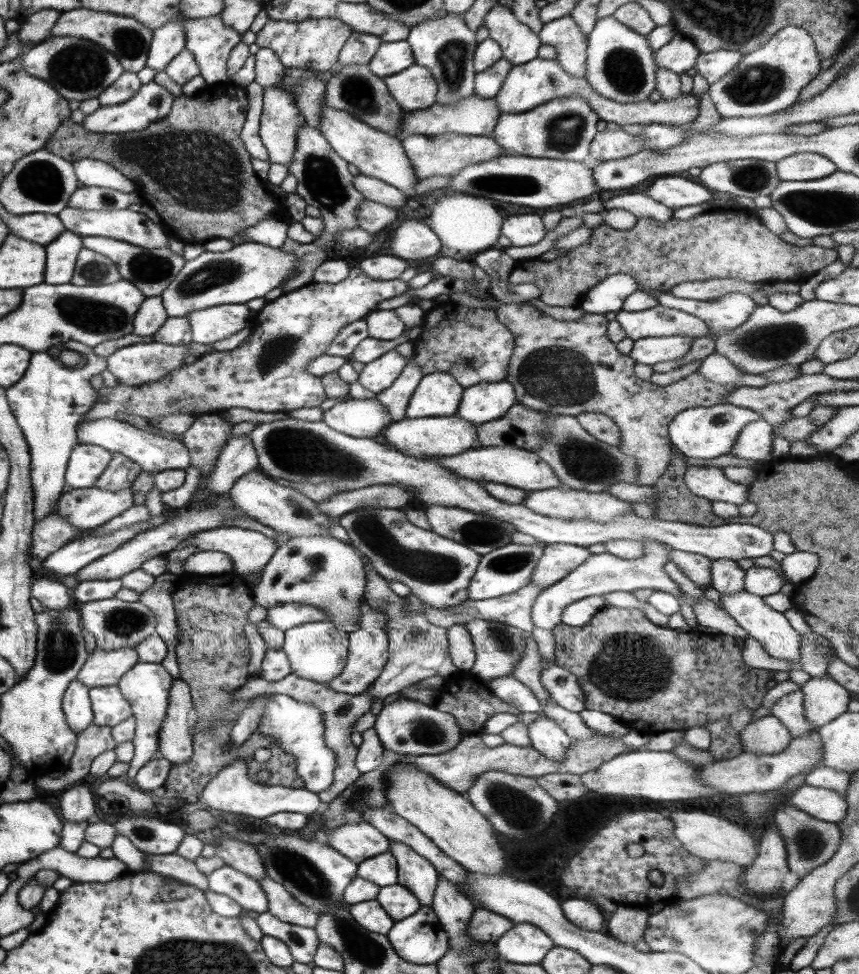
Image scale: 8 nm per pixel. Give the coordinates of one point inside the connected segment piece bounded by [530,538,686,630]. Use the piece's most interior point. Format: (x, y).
(602, 573)

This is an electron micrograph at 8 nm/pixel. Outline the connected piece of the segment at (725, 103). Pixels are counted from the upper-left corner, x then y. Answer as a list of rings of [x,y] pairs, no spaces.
[[[797,26],[781,28],[766,45],[743,55],[742,61],[710,85],[709,96],[722,117],[773,115],[791,107],[802,89],[821,71],[820,57],[810,33]]]

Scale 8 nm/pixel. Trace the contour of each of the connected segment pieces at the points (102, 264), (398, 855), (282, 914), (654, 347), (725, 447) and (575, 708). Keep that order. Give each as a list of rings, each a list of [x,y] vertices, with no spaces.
[[[82,248],[75,262],[75,272],[70,284],[101,286],[113,284],[118,280],[122,280],[121,275],[107,256]]]
[[[390,841],[389,853],[397,860],[397,883],[416,895],[420,906],[432,906],[439,878],[434,865],[400,842]]]
[[[268,875],[259,882],[268,898],[268,912],[281,921],[313,928],[316,926],[318,915],[298,902],[279,882],[272,880]]]
[[[674,334],[670,337],[642,338],[634,341],[629,358],[636,363],[654,366],[658,362],[681,360],[692,347],[695,338]]]
[[[730,403],[714,404],[709,407],[689,408],[679,412],[669,426],[669,442],[688,458],[718,458],[732,450],[740,430],[748,423],[762,418],[762,414]]]
[[[541,658],[541,663],[540,680],[550,698],[569,712],[580,713],[585,710],[585,695],[577,684],[577,678],[554,662]]]

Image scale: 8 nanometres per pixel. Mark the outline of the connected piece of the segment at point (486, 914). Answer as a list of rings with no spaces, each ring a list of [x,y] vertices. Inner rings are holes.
[[[478,908],[474,910],[466,933],[474,941],[493,945],[497,939],[506,934],[514,922],[489,910]]]

